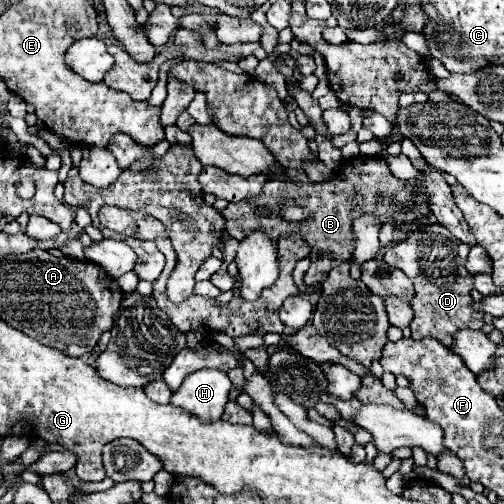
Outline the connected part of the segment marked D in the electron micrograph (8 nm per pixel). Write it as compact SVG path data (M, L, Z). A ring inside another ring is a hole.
M440 224L426 226L424 230L416 230L408 234L404 242L386 248L384 262L388 262L388 266L396 270L402 270L414 284L416 296L410 300L410 306L414 310L414 318L410 322L414 340L432 336L444 346L450 346L452 334L456 330L462 328L480 330L484 326L482 320L484 314L472 310L470 306L472 304L470 290L474 288L474 278L464 268L468 252L470 246L464 246L454 234L450 234Z

